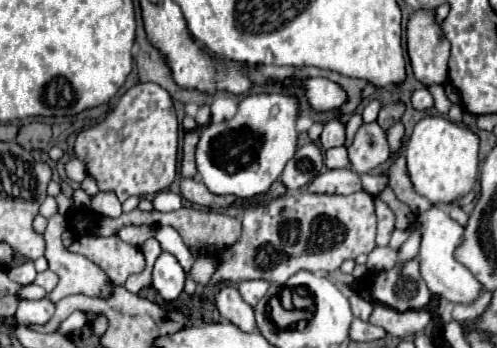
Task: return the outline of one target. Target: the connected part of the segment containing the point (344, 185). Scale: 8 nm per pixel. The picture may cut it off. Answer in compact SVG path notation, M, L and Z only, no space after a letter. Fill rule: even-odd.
M329 169L327 173L321 173L307 185L307 191L311 193L329 193L329 195L349 195L355 191L361 191L361 179L351 169Z

